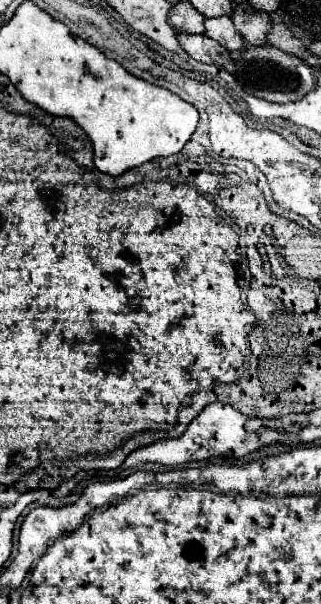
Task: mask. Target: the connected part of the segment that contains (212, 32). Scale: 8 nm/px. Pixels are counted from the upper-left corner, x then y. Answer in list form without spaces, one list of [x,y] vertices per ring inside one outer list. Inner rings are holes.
[[[227,16],[221,18],[207,18],[205,20],[205,34],[213,40],[217,40],[221,46],[225,46],[231,52],[241,52],[245,48],[245,40],[241,40],[239,32],[233,28],[233,20]]]

